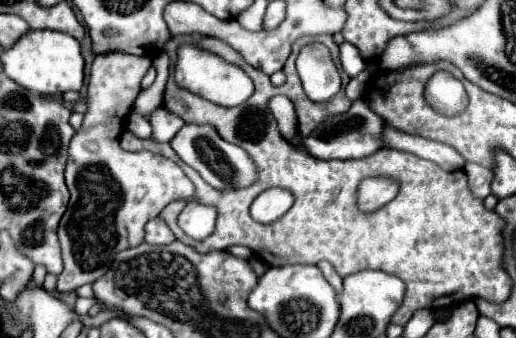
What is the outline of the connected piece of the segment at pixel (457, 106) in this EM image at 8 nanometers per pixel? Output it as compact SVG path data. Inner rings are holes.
M443 70L437 71L428 81L425 97L434 110L444 115L458 115L468 105L462 83Z

